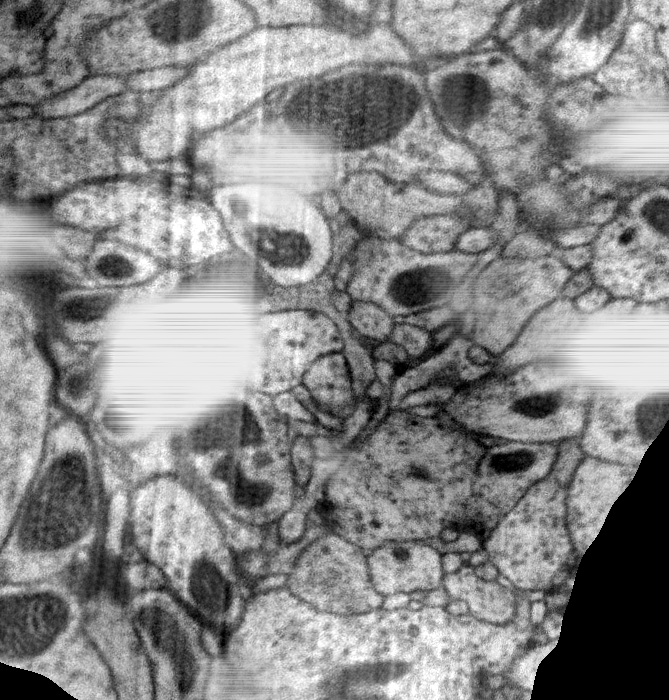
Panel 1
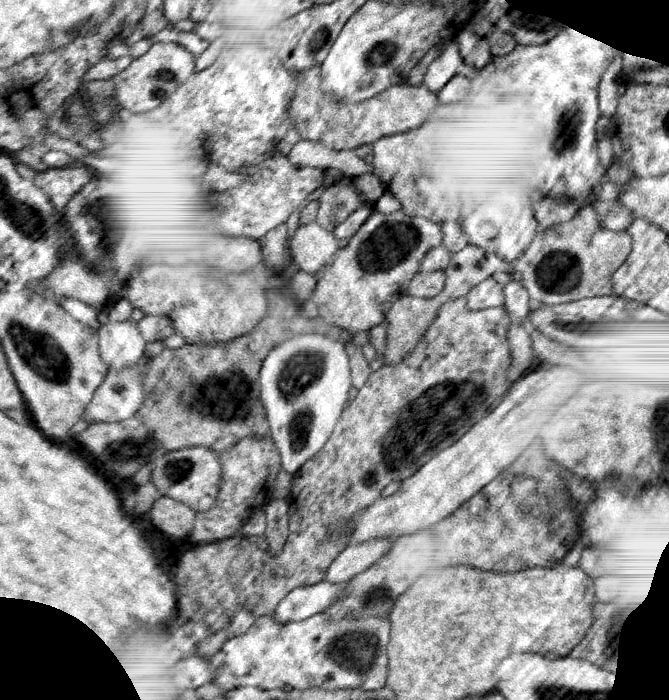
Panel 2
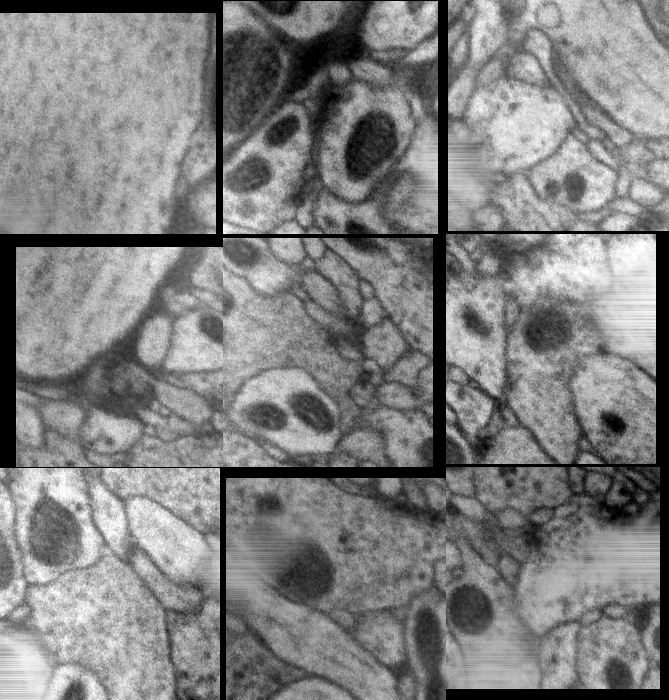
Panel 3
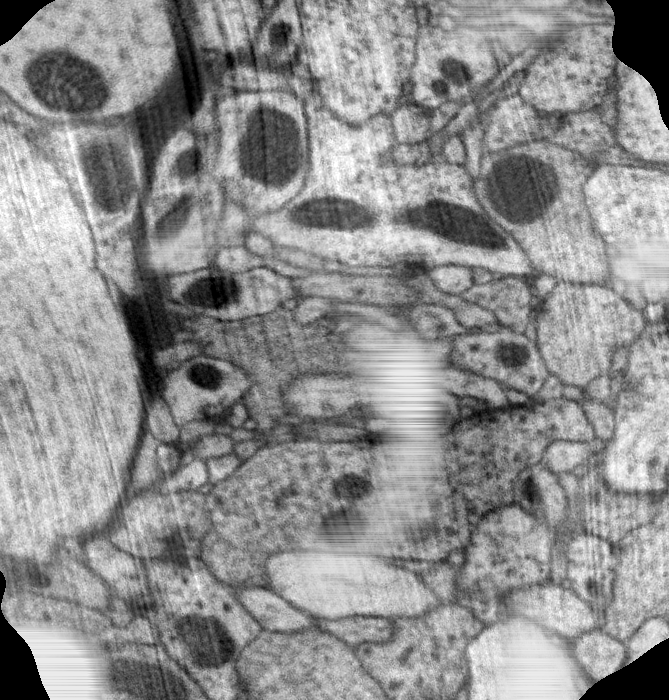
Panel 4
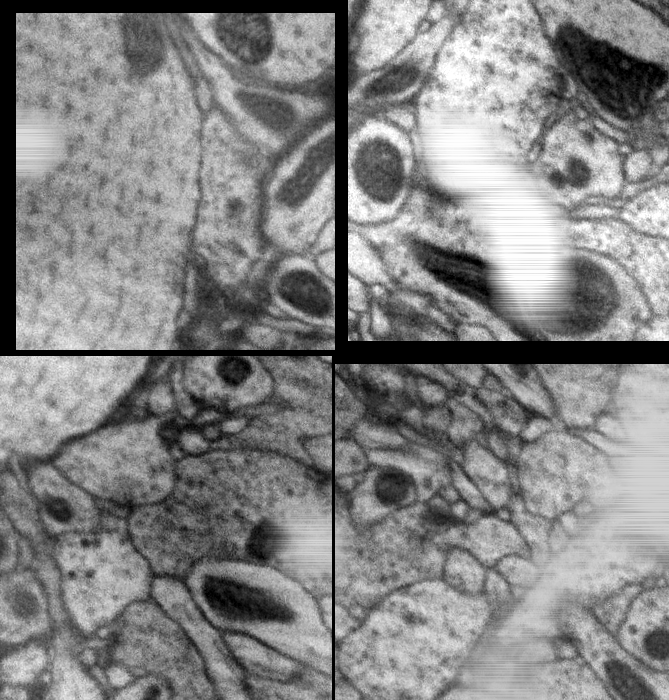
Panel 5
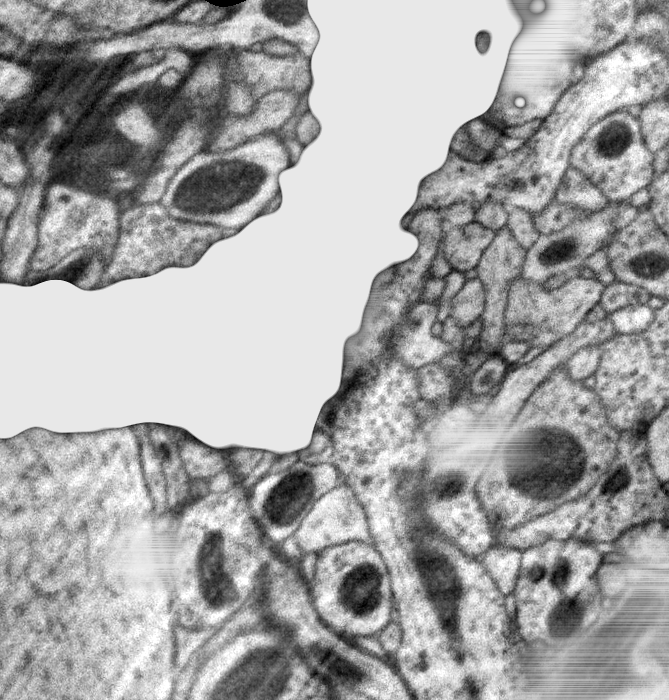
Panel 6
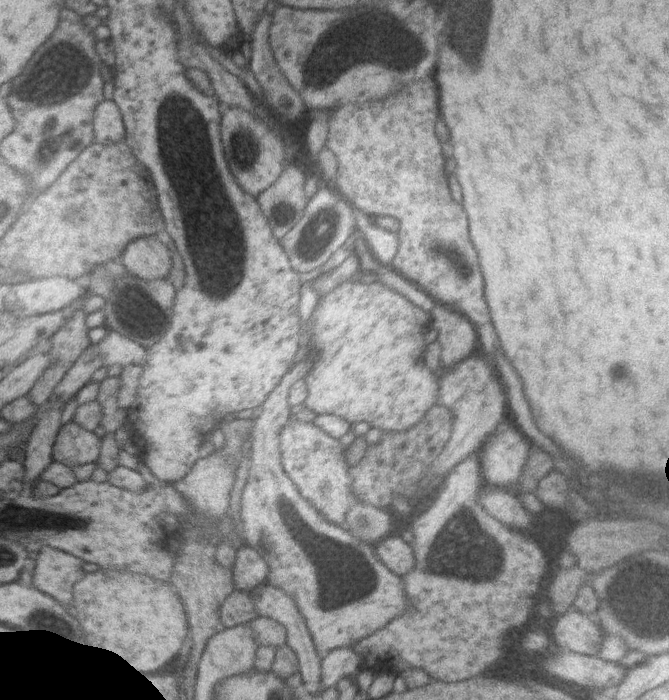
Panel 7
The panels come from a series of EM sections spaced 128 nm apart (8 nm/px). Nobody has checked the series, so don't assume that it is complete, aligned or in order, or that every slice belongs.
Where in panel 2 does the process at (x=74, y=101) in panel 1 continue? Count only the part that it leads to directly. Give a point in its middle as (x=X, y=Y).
(x=297, y=605)

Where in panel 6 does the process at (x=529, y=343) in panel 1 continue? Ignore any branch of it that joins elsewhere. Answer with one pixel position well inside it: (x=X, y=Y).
(x=555, y=449)

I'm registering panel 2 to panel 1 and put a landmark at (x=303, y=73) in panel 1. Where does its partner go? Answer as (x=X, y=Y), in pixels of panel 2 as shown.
(x=417, y=475)

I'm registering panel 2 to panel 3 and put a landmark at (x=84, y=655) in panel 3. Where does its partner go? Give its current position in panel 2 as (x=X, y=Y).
(x=475, y=652)

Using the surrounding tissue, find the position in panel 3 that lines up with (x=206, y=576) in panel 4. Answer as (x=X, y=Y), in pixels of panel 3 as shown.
(x=90, y=486)

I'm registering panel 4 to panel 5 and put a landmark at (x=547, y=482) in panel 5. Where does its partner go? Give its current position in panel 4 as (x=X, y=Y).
(x=576, y=342)

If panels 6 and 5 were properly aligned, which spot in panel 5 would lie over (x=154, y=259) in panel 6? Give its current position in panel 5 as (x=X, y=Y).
(x=181, y=539)

